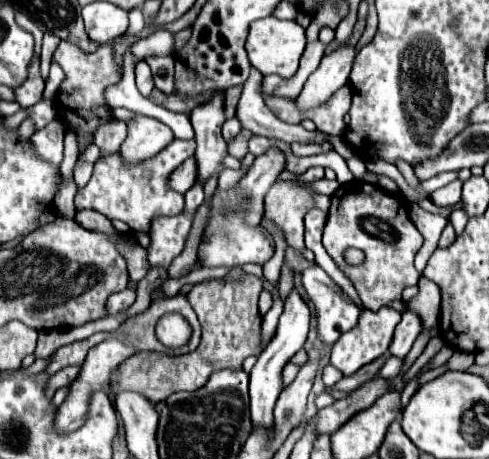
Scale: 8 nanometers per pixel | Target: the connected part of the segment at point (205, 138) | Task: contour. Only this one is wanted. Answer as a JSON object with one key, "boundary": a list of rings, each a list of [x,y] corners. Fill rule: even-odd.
{"boundary":[[[215,94],[211,102],[197,106],[189,118],[197,140],[197,180],[205,184],[211,176],[223,172],[223,160],[227,156],[227,142],[221,136],[225,122],[223,94]]]}

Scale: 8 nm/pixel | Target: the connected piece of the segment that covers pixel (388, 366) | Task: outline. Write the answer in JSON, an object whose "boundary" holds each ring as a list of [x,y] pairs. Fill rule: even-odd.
{"boundary":[[[389,356],[389,358],[385,360],[385,364],[381,366],[381,370],[379,370],[377,376],[379,376],[379,378],[393,378],[395,374],[399,374],[401,366],[403,366],[403,360],[401,360],[401,358]]]}

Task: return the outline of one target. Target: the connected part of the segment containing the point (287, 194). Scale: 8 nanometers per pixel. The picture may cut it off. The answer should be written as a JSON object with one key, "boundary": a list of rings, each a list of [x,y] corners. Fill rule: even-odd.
{"boundary":[[[277,180],[265,196],[263,220],[273,222],[277,230],[283,232],[289,248],[303,252],[303,216],[313,208],[313,192],[297,186],[295,182]]]}

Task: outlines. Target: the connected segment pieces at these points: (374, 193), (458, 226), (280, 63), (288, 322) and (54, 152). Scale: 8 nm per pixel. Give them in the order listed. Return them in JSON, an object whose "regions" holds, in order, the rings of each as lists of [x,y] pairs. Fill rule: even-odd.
{"regions":[[[[353,180],[339,186],[339,190],[331,196],[323,246],[355,286],[363,308],[379,310],[391,300],[399,300],[403,288],[417,284],[419,272],[413,266],[413,258],[419,252],[421,244],[423,236],[407,214],[407,202],[395,194],[381,190],[377,184]],[[351,246],[365,252],[365,262],[361,266],[349,266],[343,260],[343,250]]],[[[456,209],[451,213],[449,221],[453,224],[457,236],[462,234],[468,219],[463,209]]],[[[267,16],[267,18],[255,20],[251,24],[245,50],[249,54],[251,66],[257,68],[263,76],[277,74],[281,78],[291,78],[297,72],[299,58],[305,50],[305,30],[295,20],[285,22],[285,20],[277,20],[273,16]]],[[[293,290],[289,294],[289,298],[285,300],[285,310],[279,318],[279,326],[277,326],[277,332],[273,336],[273,340],[263,348],[263,352],[259,354],[249,378],[249,396],[251,396],[251,402],[249,402],[249,408],[251,408],[251,420],[253,420],[253,426],[255,424],[263,424],[263,426],[271,426],[273,422],[273,406],[283,390],[283,368],[285,364],[295,356],[295,352],[299,352],[307,340],[307,332],[309,332],[309,318],[311,318],[311,312],[307,308],[307,304],[301,300],[301,296]]],[[[53,120],[43,130],[37,130],[31,136],[31,146],[35,154],[39,154],[39,158],[59,168],[63,162],[63,136],[65,136],[65,128],[61,126],[59,120]]]]}

